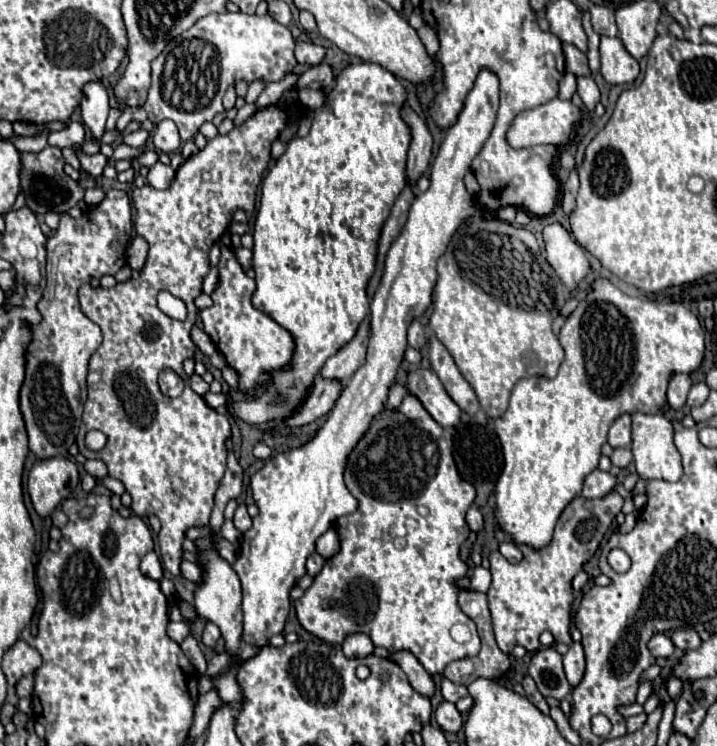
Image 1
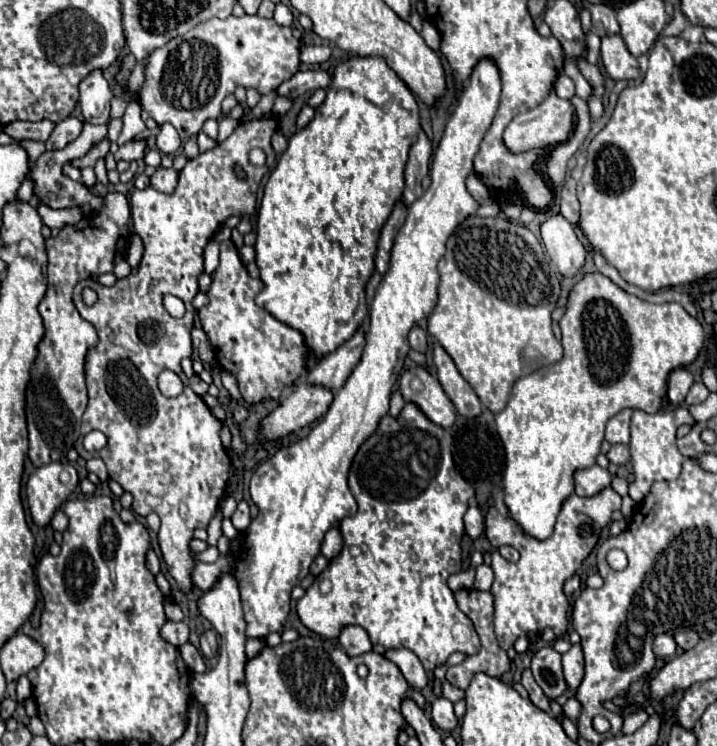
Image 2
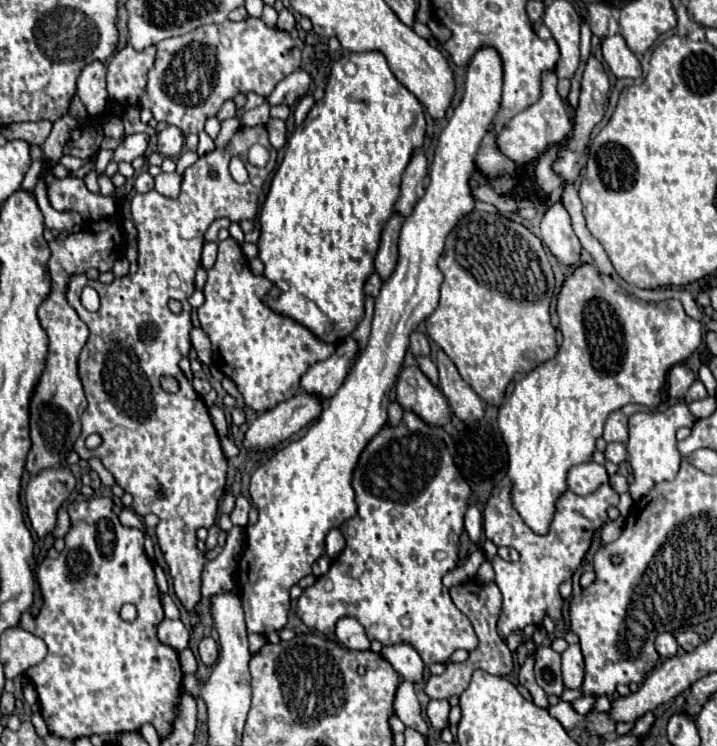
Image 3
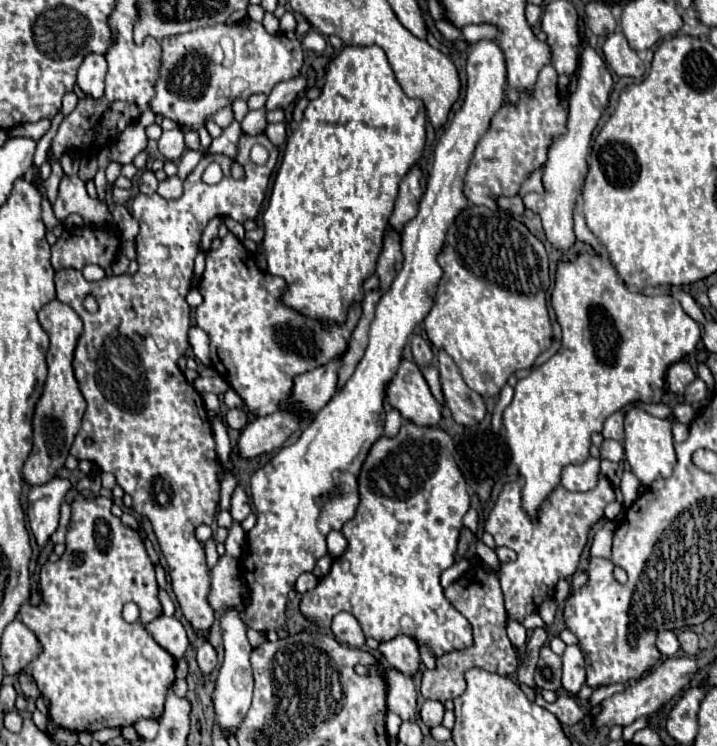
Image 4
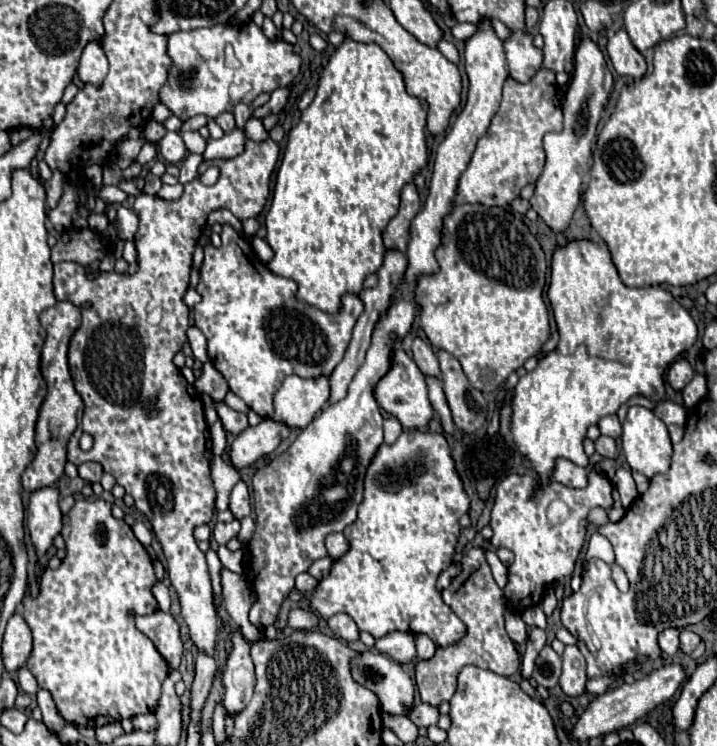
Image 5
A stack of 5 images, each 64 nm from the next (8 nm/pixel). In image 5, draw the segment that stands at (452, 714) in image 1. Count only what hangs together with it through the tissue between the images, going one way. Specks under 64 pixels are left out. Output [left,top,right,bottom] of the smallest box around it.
[406,704,438,726]

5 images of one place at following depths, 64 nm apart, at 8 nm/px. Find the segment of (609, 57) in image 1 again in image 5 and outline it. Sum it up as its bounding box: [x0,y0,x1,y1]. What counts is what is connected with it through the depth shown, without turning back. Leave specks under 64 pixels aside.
[608,30,646,78]

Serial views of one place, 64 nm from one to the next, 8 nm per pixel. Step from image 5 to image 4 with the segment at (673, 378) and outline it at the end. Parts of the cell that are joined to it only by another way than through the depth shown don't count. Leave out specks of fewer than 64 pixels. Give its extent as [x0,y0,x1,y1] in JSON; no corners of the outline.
[668,360,696,394]

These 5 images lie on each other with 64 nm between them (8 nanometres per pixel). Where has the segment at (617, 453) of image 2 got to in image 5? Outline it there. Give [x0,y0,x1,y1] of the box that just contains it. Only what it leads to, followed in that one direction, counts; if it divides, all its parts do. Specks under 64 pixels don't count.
[594,436,618,458]

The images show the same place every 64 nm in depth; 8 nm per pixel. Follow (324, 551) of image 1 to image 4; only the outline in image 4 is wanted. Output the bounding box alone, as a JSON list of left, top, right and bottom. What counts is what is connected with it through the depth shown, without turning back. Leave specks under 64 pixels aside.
[326,532,346,558]

